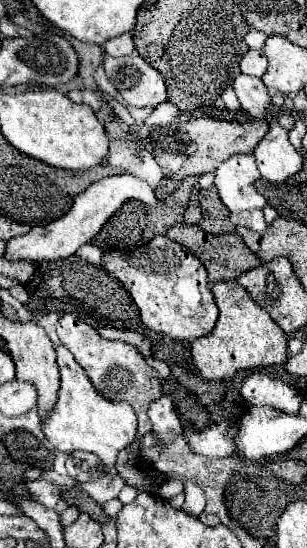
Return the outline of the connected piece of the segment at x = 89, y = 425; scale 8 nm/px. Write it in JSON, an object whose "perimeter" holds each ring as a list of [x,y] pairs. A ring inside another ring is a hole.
{"perimeter":[[[61,344],[55,346],[55,352],[61,370],[59,400],[57,400],[57,408],[53,410],[53,416],[47,422],[43,422],[41,428],[49,438],[49,442],[61,452],[67,454],[71,454],[73,450],[93,452],[105,465],[106,474],[117,477],[115,458],[117,452],[127,448],[137,436],[137,412],[129,402],[111,402],[105,396],[101,396],[95,390],[93,382],[83,372],[83,368],[75,362],[71,352],[65,350]]]}

